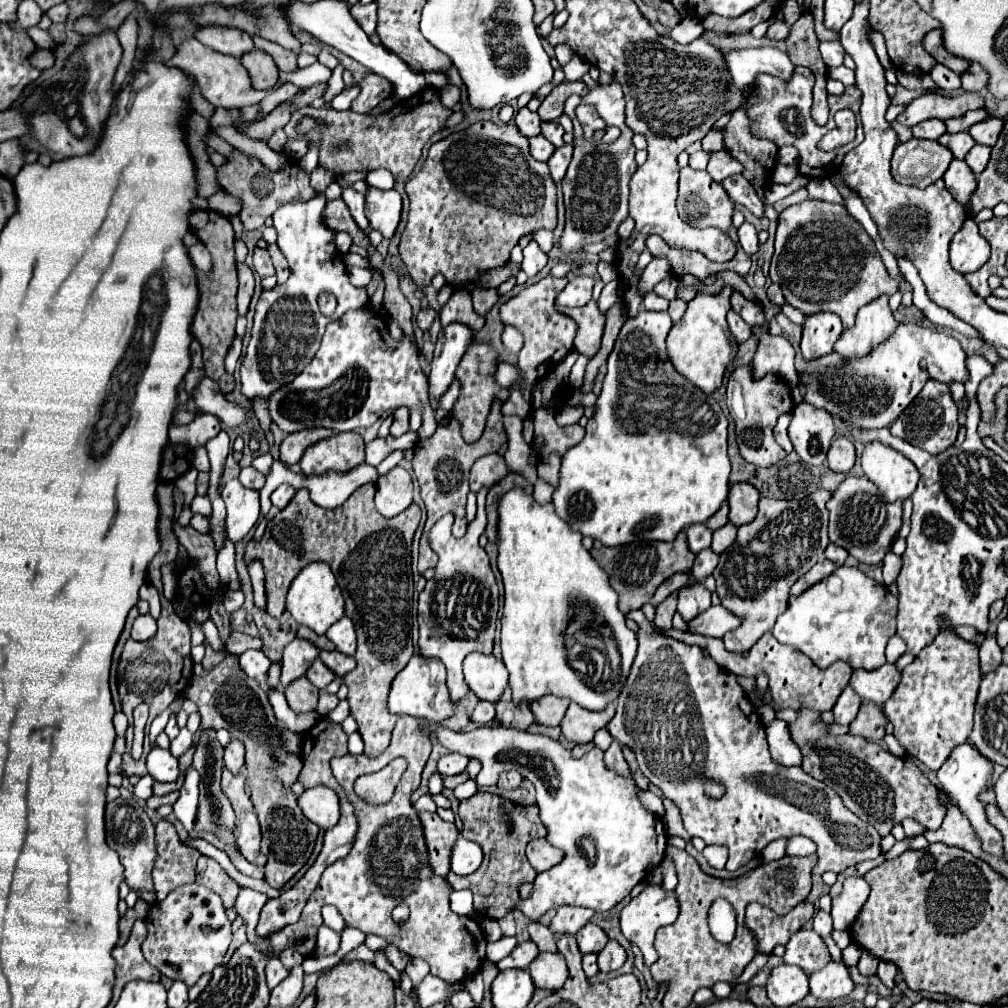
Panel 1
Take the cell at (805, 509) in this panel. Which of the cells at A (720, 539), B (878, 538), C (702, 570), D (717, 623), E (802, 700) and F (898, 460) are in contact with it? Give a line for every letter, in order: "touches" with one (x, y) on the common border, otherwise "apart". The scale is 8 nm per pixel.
A: touches (732, 543)
B: touches (827, 526)
C: touches (716, 565)
D: touches (732, 614)
E: touches (747, 650)
F: apart

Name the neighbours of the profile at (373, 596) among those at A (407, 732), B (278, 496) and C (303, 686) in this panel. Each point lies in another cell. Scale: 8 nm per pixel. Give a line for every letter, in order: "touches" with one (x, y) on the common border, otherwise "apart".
A: touches (388, 743)
B: touches (289, 500)
C: apart

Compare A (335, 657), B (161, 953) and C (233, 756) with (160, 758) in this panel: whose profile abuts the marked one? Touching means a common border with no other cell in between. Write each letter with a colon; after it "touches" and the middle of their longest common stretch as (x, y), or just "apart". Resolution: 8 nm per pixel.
A: apart
B: apart
C: apart

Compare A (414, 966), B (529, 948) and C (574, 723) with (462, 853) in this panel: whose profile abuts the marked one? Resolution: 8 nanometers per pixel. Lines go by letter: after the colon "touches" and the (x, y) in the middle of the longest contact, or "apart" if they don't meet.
A: apart
B: apart
C: apart

